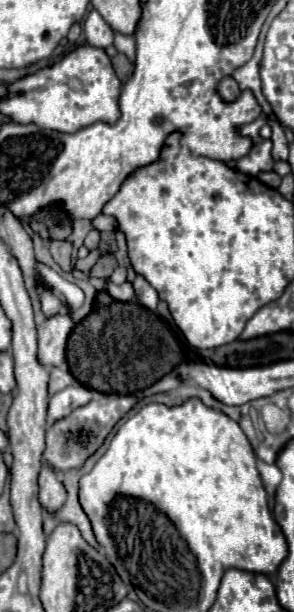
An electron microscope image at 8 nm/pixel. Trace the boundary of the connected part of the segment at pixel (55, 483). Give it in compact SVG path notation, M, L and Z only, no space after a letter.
M42 463L38 487L40 487L40 503L48 511L56 511L58 507L64 505L66 489L64 489L58 473L52 467L48 467L48 463Z

